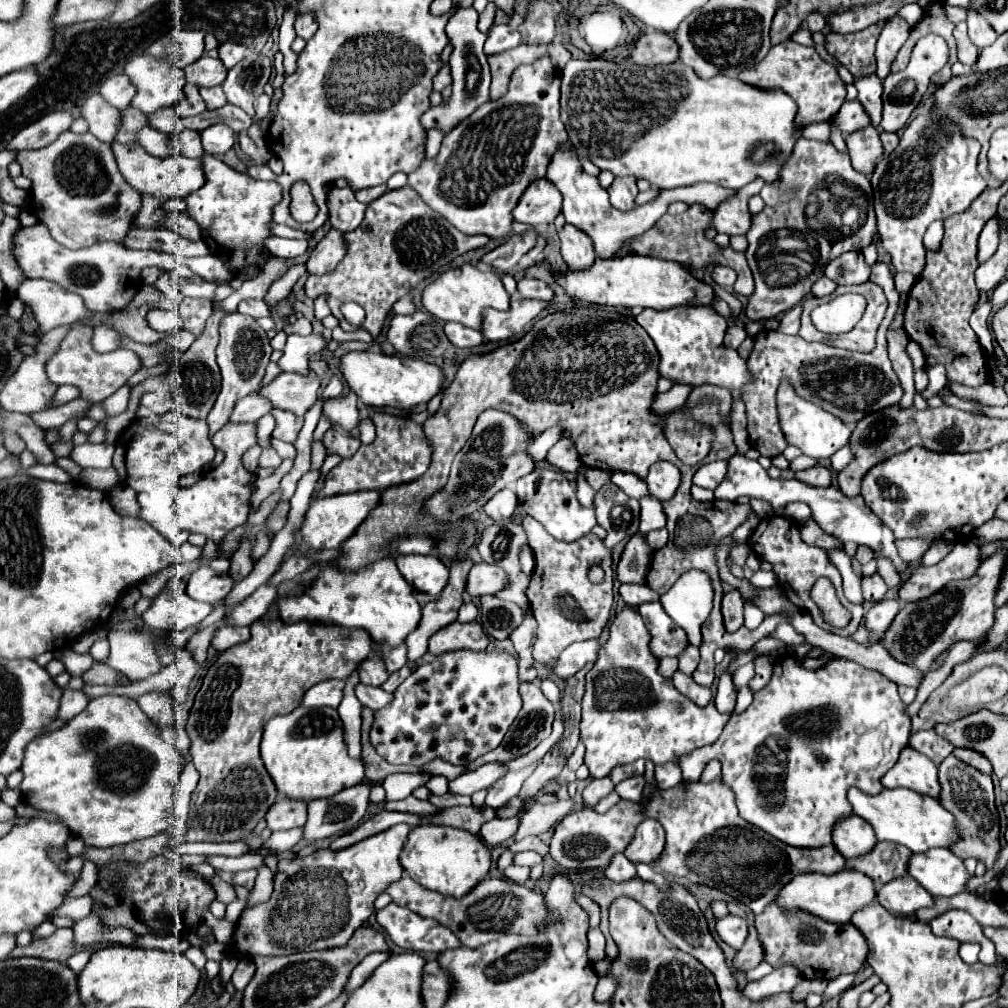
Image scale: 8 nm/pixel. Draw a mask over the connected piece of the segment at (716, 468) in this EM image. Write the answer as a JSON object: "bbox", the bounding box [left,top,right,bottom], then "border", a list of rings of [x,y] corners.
{"bbox":[693,461,727,489],"border":[[[713,461],[713,463],[705,463],[701,465],[695,475],[693,475],[693,483],[705,489],[717,489],[719,483],[725,479],[727,475],[727,463],[725,461]]]}

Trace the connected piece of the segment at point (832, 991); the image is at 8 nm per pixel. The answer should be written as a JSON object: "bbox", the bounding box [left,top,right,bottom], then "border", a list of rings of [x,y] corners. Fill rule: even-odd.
{"bbox":[823,975,855,999],"border":[[[841,975],[841,977],[833,979],[833,981],[829,981],[827,991],[825,991],[823,997],[825,999],[833,999],[833,997],[841,995],[845,989],[849,989],[853,983],[855,983],[855,975]]]}

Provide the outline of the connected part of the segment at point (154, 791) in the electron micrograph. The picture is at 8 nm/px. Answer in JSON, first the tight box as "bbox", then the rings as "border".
{"bbox":[19,695,185,847],"border":[[[103,695],[91,699],[85,711],[65,723],[65,727],[33,739],[25,747],[25,761],[21,765],[23,781],[19,789],[25,803],[39,811],[55,813],[85,845],[113,847],[147,839],[153,835],[155,827],[163,827],[167,811],[173,811],[175,787],[171,785],[179,785],[183,765],[185,761],[179,749],[161,737],[159,727],[139,709],[135,699]]]}

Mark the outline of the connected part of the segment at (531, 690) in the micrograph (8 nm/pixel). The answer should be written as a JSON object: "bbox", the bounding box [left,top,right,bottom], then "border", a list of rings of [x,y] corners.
{"bbox":[473,683,555,765],"border":[[[521,683],[519,687],[519,695],[521,695],[521,701],[523,701],[523,707],[519,711],[519,715],[515,717],[515,723],[509,727],[505,739],[501,741],[501,745],[485,755],[481,755],[479,759],[475,759],[473,763],[479,765],[485,765],[485,763],[495,763],[495,761],[511,761],[511,759],[517,759],[525,753],[529,753],[531,749],[535,749],[545,737],[551,735],[551,725],[553,725],[553,719],[555,719],[555,707],[553,703],[541,693],[539,685],[537,683]]]}

